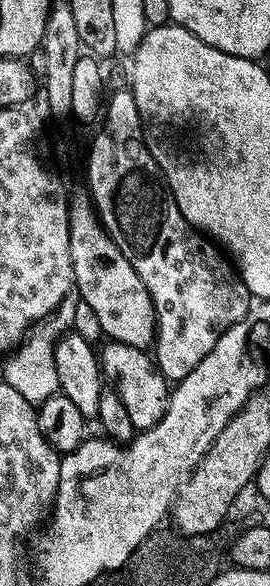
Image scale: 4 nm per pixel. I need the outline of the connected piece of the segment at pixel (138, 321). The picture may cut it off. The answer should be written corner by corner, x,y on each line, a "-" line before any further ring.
83,195
71,197
68,213
75,291
79,299
94,310
102,333
109,341
147,351
155,345
156,340
154,302
132,263
124,257
120,247
101,225
91,195

